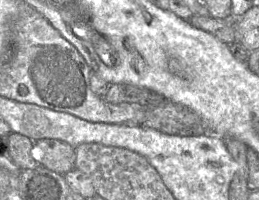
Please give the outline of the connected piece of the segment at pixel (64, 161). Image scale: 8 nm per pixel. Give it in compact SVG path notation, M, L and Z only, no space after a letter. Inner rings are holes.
M43 138L35 141L35 156L41 160L41 166L62 175L75 168L75 148L58 139Z

